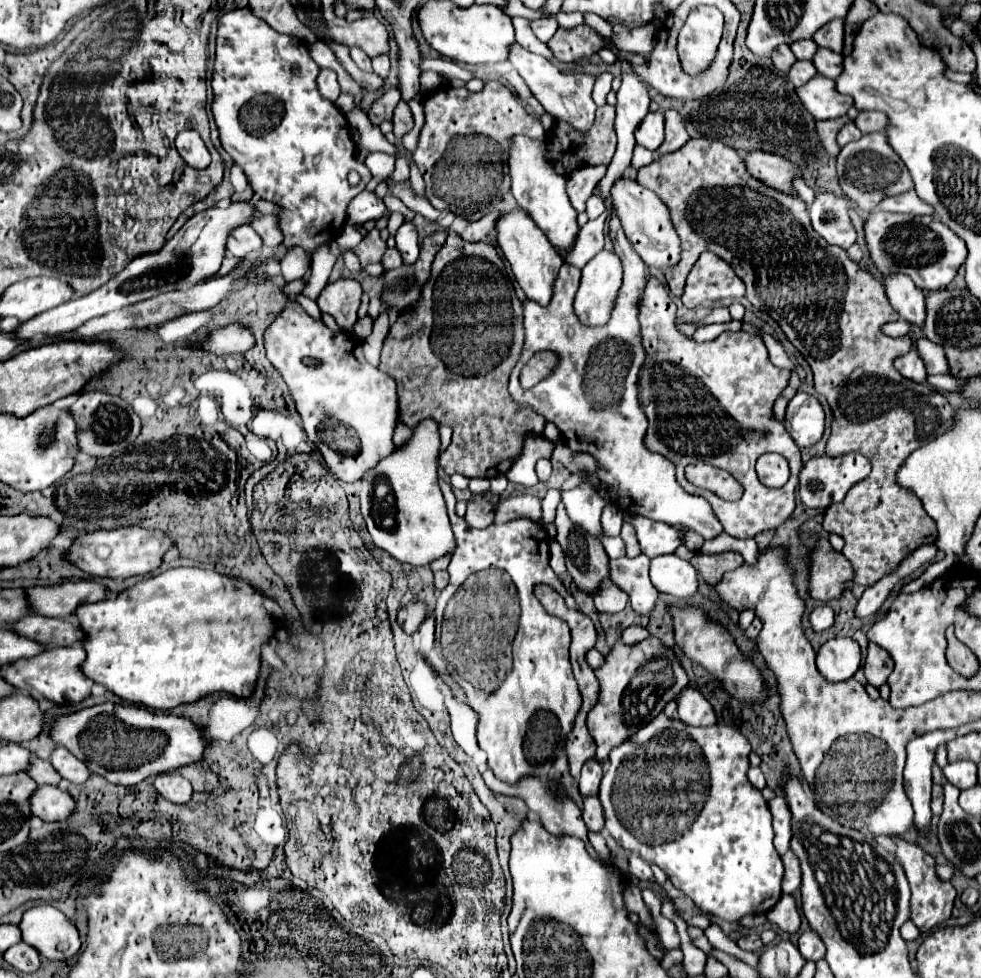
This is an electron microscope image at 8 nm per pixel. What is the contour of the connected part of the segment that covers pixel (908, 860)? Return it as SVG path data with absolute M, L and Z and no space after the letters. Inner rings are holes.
M895 838L897 842L897 858L905 868L909 886L911 886L911 920L915 922L915 926L921 930L921 934L929 934L931 930L935 930L937 926L941 926L943 922L947 922L951 918L951 910L953 910L953 900L957 896L957 890L953 888L953 884L949 880L939 880L935 874L935 860L923 852L919 846L905 842L903 838Z

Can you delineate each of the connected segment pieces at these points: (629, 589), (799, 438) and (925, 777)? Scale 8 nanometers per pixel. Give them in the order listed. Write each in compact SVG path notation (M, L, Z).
M635 556L621 560L609 560L611 570L611 582L629 594L629 604L639 616L649 616L659 598L659 590L649 580L649 558L647 556Z
M797 392L787 406L785 428L799 448L813 446L825 430L825 414L821 402L805 392Z
M953 734L953 736L921 736L907 744L907 764L905 764L905 772L903 772L905 792L913 802L915 826L919 832L927 832L929 822L931 822L931 808L929 808L929 804L931 804L931 766L935 760L935 750L937 750L937 746L941 746L953 738L957 738L957 734Z

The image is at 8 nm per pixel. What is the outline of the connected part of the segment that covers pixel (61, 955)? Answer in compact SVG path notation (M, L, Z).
M51 904L27 910L19 928L23 932L23 942L31 944L49 960L71 960L81 948L75 922Z

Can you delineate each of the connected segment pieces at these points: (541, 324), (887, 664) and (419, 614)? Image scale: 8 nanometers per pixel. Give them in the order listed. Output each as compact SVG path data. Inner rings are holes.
M609 206L607 224L609 238L613 240L613 246L617 246L617 256L621 258L625 270L623 286L615 300L609 324L603 328L587 328L579 324L573 312L573 298L581 274L579 268L563 264L553 282L553 298L547 306L539 306L531 300L523 302L525 342L523 354L515 364L515 370L511 370L509 392L519 406L527 404L545 420L555 422L571 450L591 452L599 460L601 470L597 476L619 490L621 500L617 502L617 508L623 514L641 514L651 520L689 526L705 540L713 540L715 536L723 534L723 526L719 526L719 518L715 518L711 504L705 498L685 492L675 480L673 464L661 454L649 452L643 444L647 418L639 408L637 378L645 360L645 352L639 340L637 304L647 280L647 266L627 240L615 206ZM543 350L555 352L557 364L547 378L529 390L523 390L519 386L519 372L535 352Z
M869 644L867 656L865 656L865 664L863 664L867 682L875 688L879 688L881 684L885 684L885 680L889 678L891 670L893 670L893 660L891 656L877 644Z
M409 602L399 610L399 624L405 634L413 636L415 632L419 632L419 626L423 624L425 616L427 616L427 606L423 606L423 602Z

